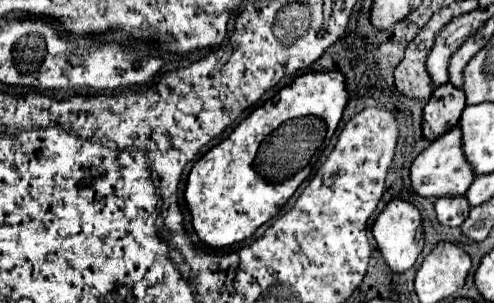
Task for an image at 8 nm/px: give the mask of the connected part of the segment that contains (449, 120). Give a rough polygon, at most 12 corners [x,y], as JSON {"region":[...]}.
{"region":[[450,82],[436,86],[424,108],[424,138],[460,120],[466,98]]}

